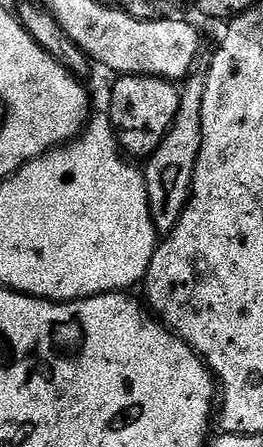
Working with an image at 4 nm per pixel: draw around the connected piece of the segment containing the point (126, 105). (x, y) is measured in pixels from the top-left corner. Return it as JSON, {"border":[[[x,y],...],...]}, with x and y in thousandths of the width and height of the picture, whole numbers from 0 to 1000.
{"border":[[[445,168],[426,188],[426,208],[411,215],[403,255],[441,291],[441,315],[456,320],[456,338],[490,353],[559,353],[601,336],[616,309],[646,291],[662,273],[662,255],[677,255],[684,197],[650,179],[612,170],[460,170]]]}

